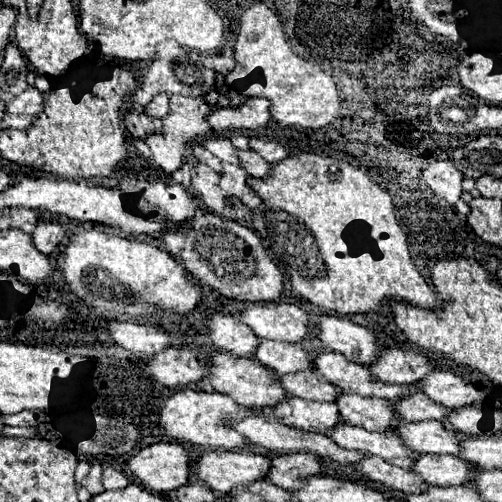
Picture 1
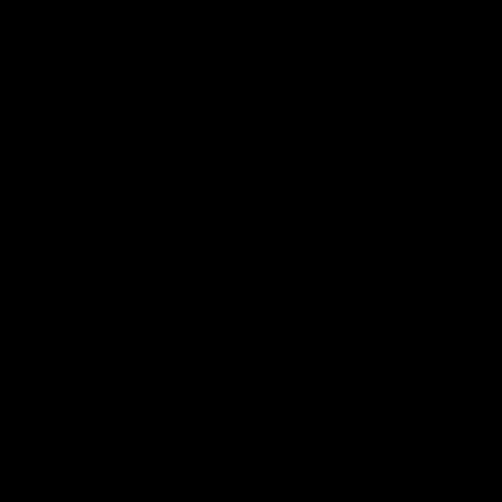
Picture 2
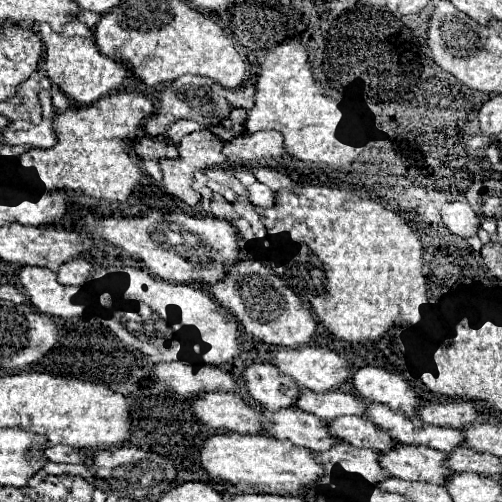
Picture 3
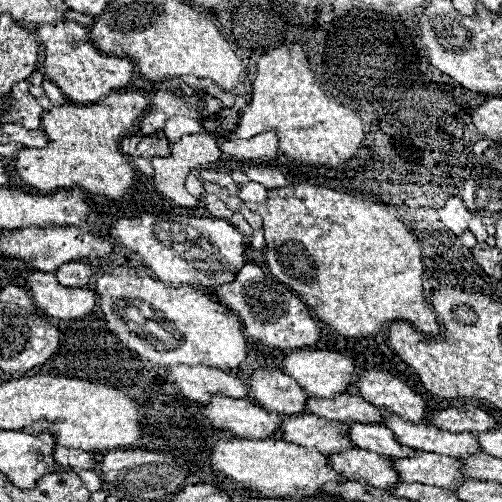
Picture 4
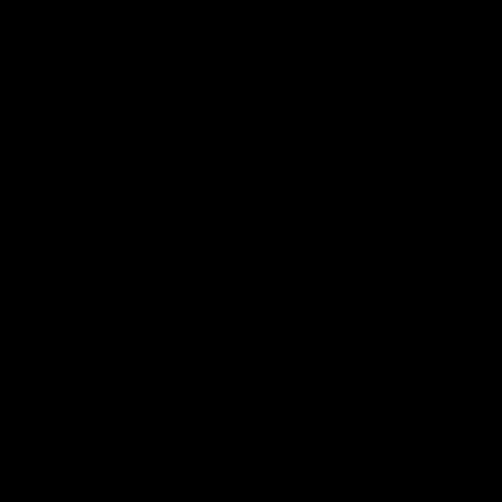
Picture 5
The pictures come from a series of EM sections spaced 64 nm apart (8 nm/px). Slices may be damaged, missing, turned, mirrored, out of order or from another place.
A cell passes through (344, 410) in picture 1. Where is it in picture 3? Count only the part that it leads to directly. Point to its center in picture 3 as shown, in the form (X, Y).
(412, 463)

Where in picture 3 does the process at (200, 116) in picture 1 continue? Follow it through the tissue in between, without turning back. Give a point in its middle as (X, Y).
(204, 150)

